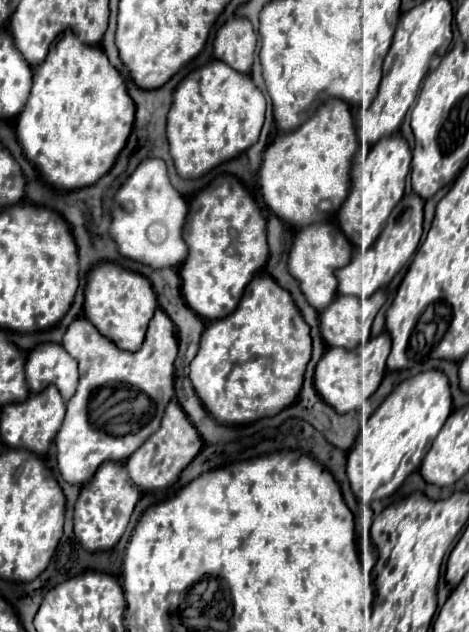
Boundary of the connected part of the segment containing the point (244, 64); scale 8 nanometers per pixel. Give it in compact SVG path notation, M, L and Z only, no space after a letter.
M230 17L214 37L214 57L240 73L248 73L256 49L256 33L248 17Z

